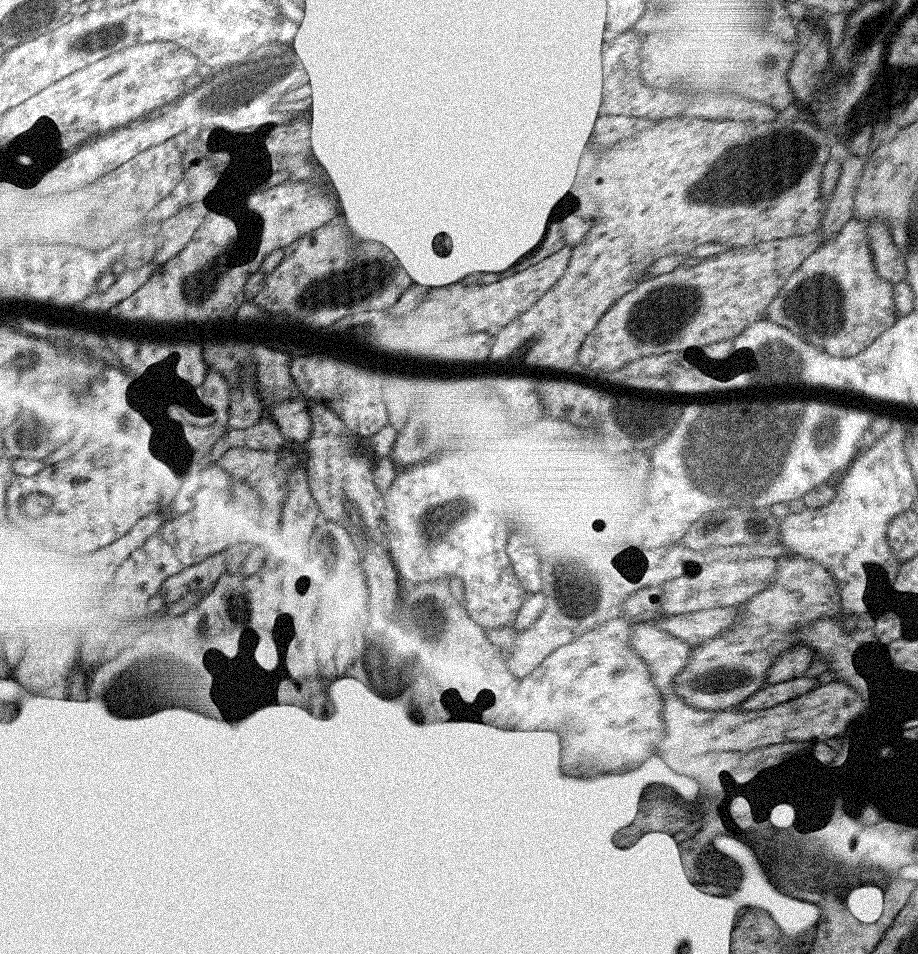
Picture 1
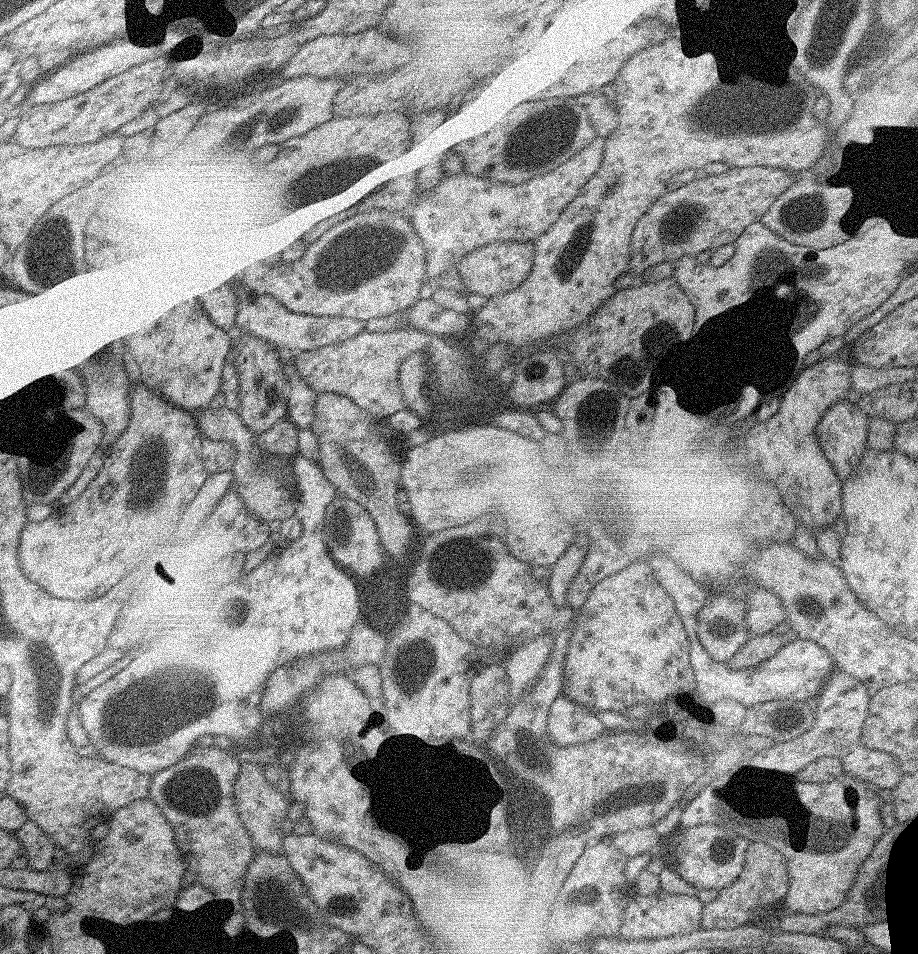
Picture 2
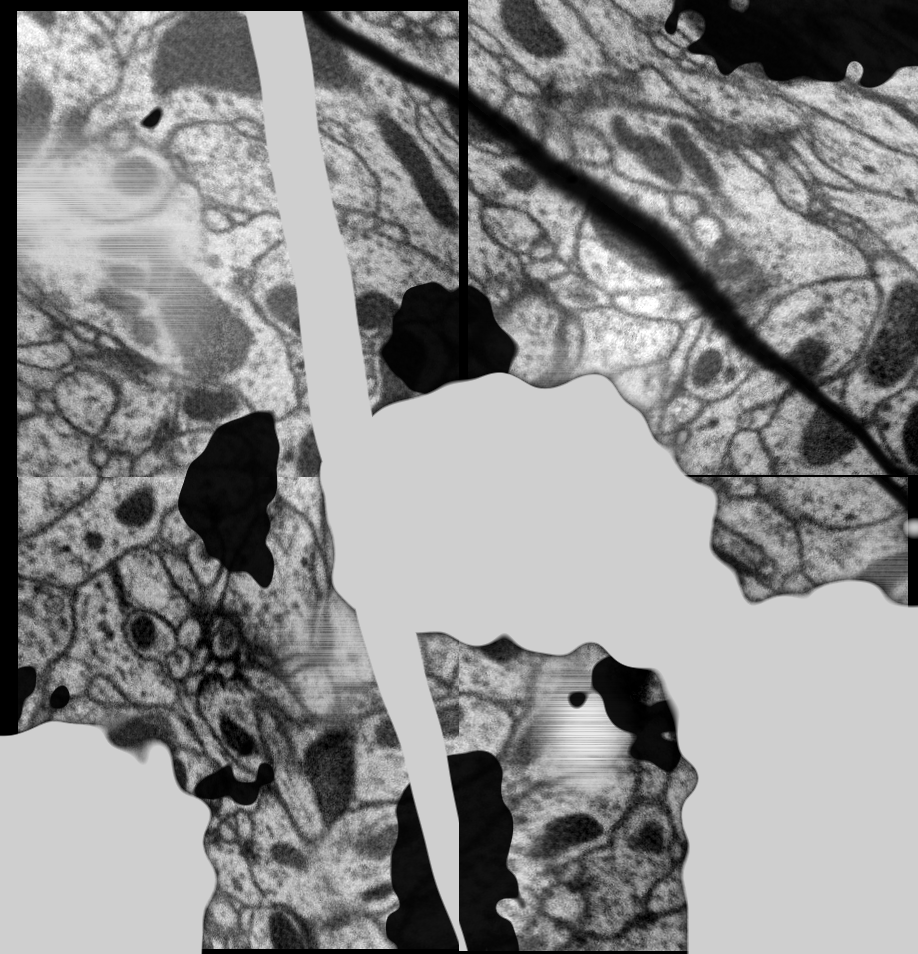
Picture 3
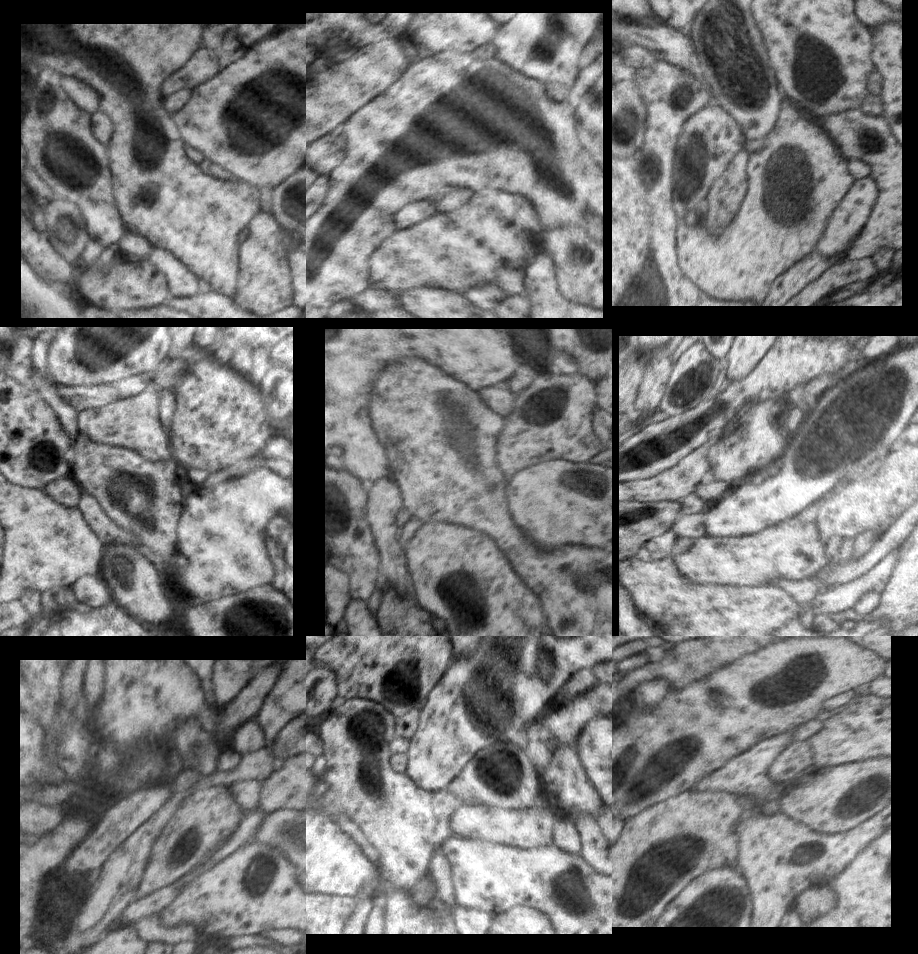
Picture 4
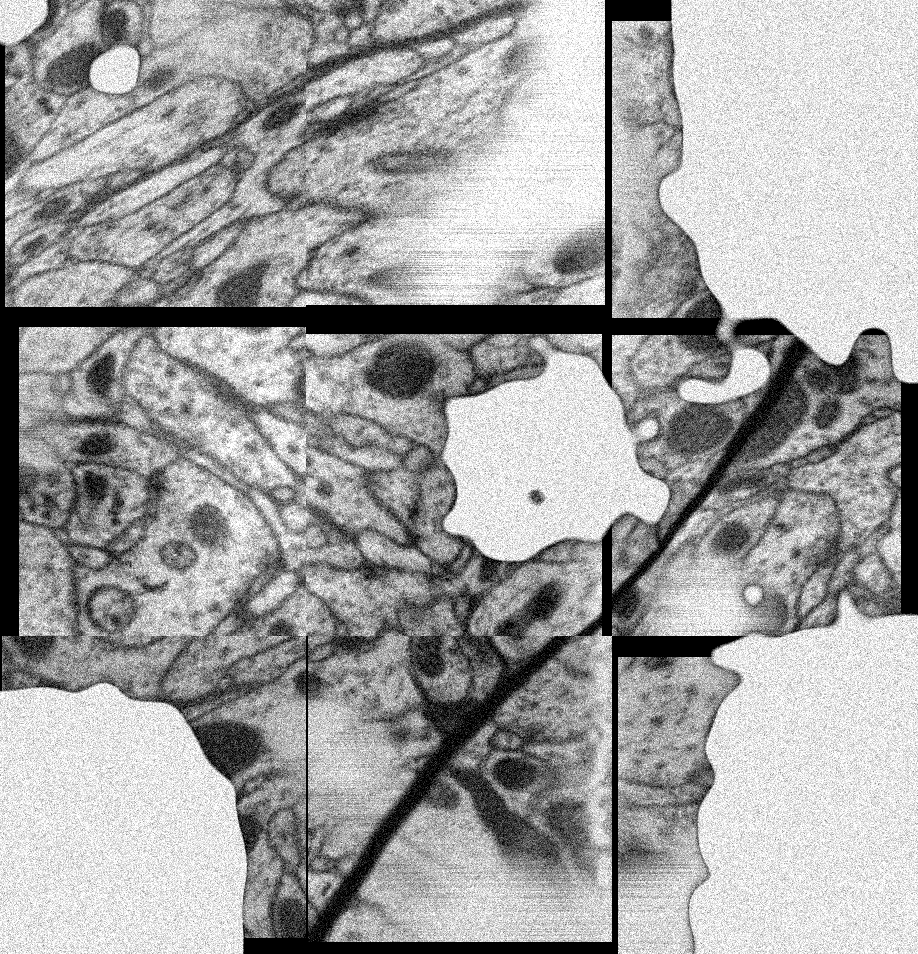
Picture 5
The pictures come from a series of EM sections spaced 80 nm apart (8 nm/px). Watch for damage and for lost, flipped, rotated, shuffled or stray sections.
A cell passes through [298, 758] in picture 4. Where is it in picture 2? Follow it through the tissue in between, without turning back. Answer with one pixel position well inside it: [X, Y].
[843, 709]

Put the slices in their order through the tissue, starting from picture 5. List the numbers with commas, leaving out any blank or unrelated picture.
5, 1, 2, 3, 4

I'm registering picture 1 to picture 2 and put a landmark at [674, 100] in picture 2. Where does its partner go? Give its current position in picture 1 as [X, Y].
[656, 190]

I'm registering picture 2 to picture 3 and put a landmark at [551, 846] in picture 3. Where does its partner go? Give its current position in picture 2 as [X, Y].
[372, 928]

